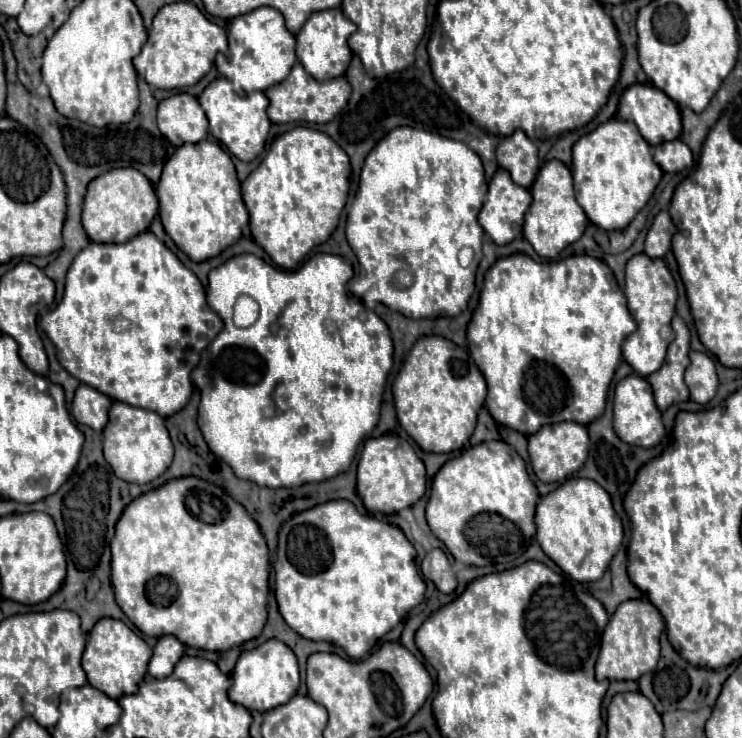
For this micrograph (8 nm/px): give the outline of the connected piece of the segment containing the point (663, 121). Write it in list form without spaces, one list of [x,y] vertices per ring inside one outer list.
[[[632,84],[632,86],[628,86],[624,90],[624,94],[620,96],[616,116],[622,118],[622,120],[632,120],[638,126],[644,140],[652,146],[660,144],[660,142],[666,142],[666,140],[678,138],[680,130],[682,130],[678,106],[662,90],[652,88],[652,84]]]

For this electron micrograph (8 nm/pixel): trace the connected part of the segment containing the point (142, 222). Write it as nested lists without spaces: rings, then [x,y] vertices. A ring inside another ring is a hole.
[[[116,168],[100,174],[88,184],[84,198],[82,226],[92,242],[126,242],[132,236],[150,228],[152,218],[158,212],[158,198],[152,182],[136,168]]]

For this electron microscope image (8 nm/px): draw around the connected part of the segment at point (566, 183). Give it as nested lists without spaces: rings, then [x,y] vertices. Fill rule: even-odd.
[[[560,160],[546,162],[536,174],[530,194],[532,194],[532,204],[524,216],[524,238],[534,246],[534,250],[540,256],[556,258],[564,250],[564,246],[576,242],[582,236],[588,224],[584,210],[580,210],[580,204],[574,198],[572,174],[568,166],[562,164]]]

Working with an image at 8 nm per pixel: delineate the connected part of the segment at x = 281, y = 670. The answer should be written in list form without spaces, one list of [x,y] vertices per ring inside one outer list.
[[[272,638],[260,644],[254,650],[244,650],[234,666],[232,672],[232,686],[228,690],[228,698],[236,704],[246,706],[248,710],[260,710],[266,712],[270,708],[276,708],[288,698],[292,698],[298,690],[300,684],[300,674],[298,674],[298,662],[292,650],[284,646],[284,642]]]

